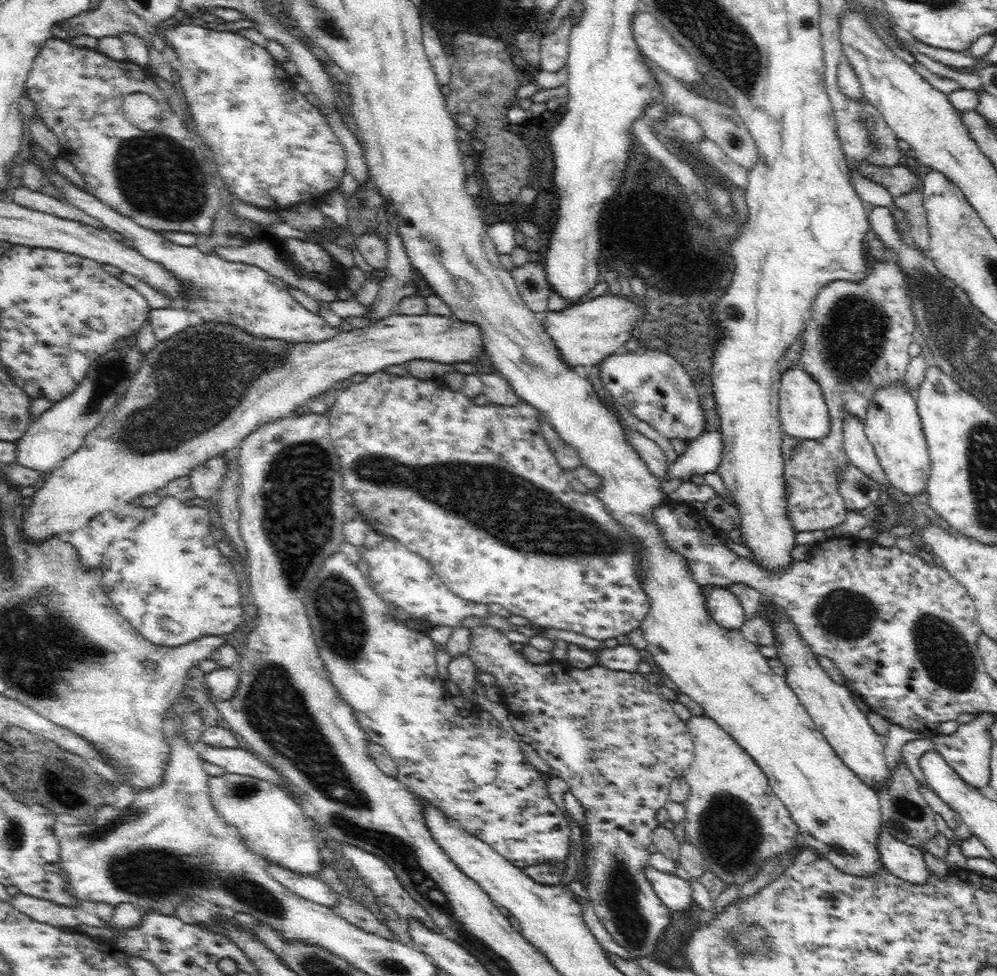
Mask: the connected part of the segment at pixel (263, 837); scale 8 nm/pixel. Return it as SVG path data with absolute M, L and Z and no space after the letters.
M239 773L209 776L205 788L212 807L238 831L241 840L262 860L269 860L292 872L316 877L321 865L320 848L316 839L321 836L315 824L304 816L301 805L286 789L262 777L242 776Z

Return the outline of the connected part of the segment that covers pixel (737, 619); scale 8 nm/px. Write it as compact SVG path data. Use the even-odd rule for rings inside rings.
M714 587L704 598L704 608L714 623L727 629L742 628L749 620L741 600L728 588Z

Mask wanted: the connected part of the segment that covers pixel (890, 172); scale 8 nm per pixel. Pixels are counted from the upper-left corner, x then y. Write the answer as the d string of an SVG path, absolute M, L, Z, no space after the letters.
M856 160L854 167L864 177L868 177L868 179L886 187L890 194L906 194L912 188L917 188L917 190L921 191L920 177L912 173L908 166L882 166L880 168L879 166L863 162L863 160Z

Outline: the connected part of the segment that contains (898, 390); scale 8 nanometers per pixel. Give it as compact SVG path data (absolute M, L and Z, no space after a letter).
M902 386L884 388L874 398L876 404L866 408L864 432L876 451L886 478L902 494L917 496L925 492L925 478L929 469L928 447L917 411L916 399Z

